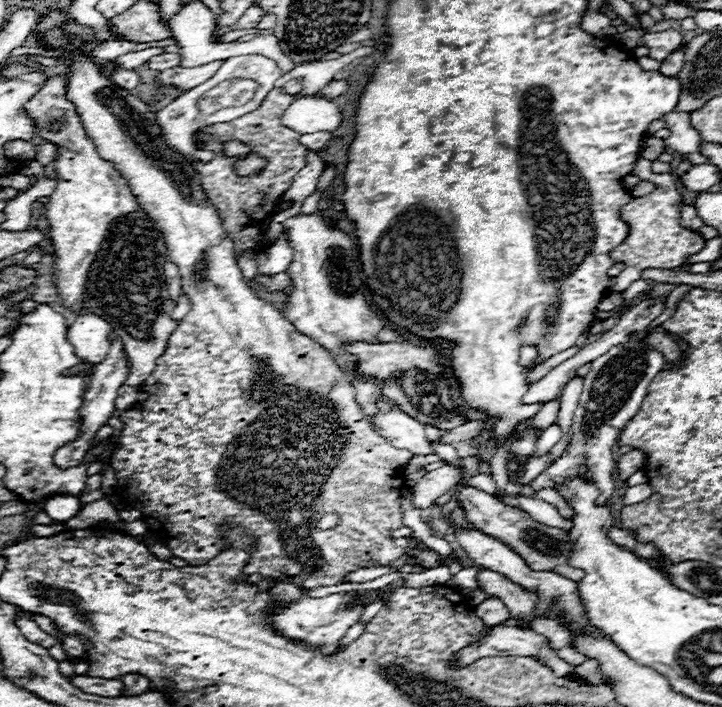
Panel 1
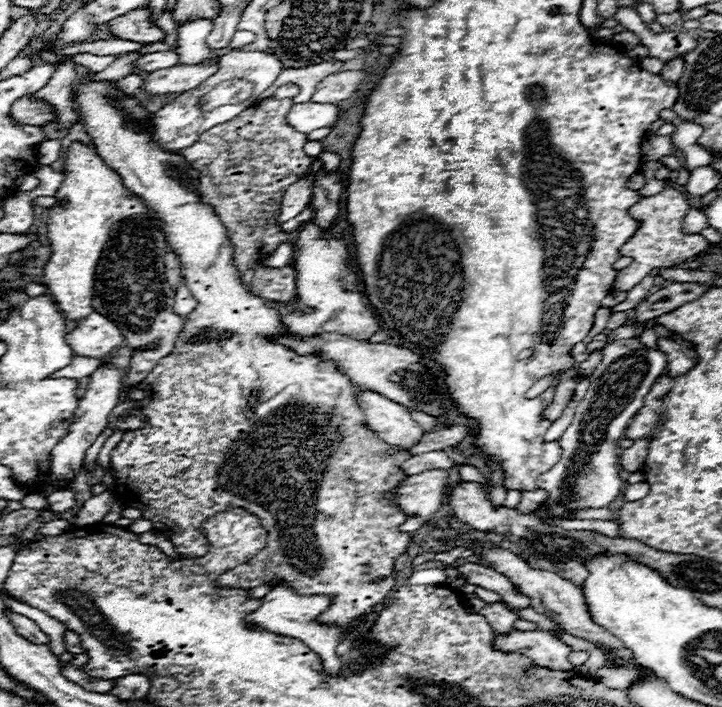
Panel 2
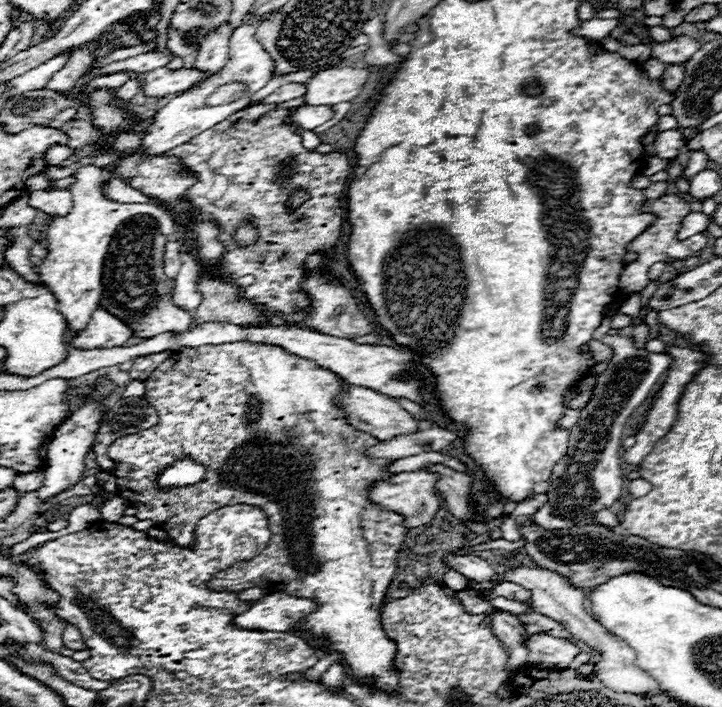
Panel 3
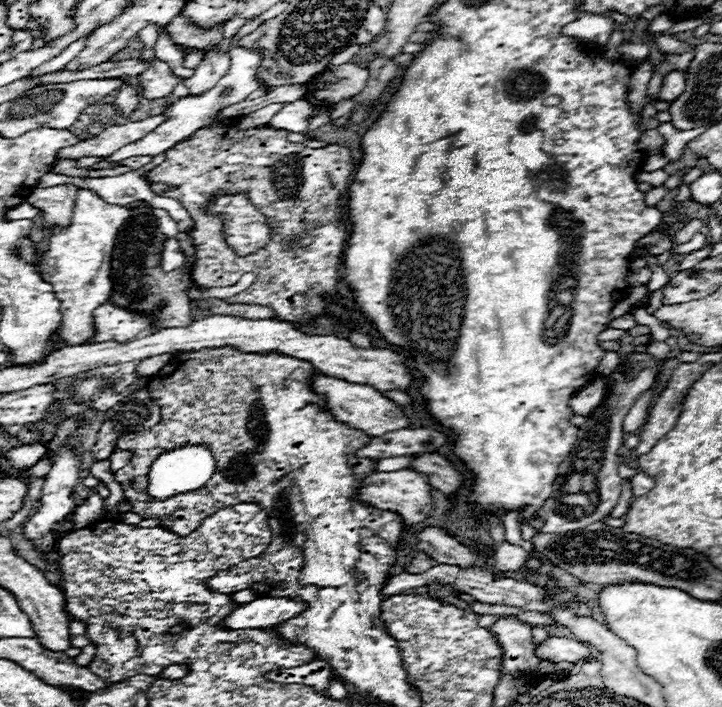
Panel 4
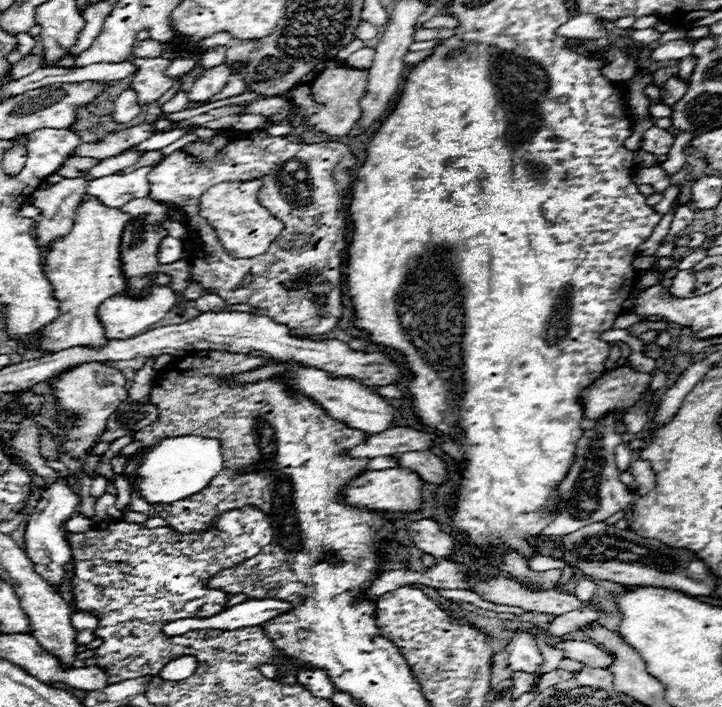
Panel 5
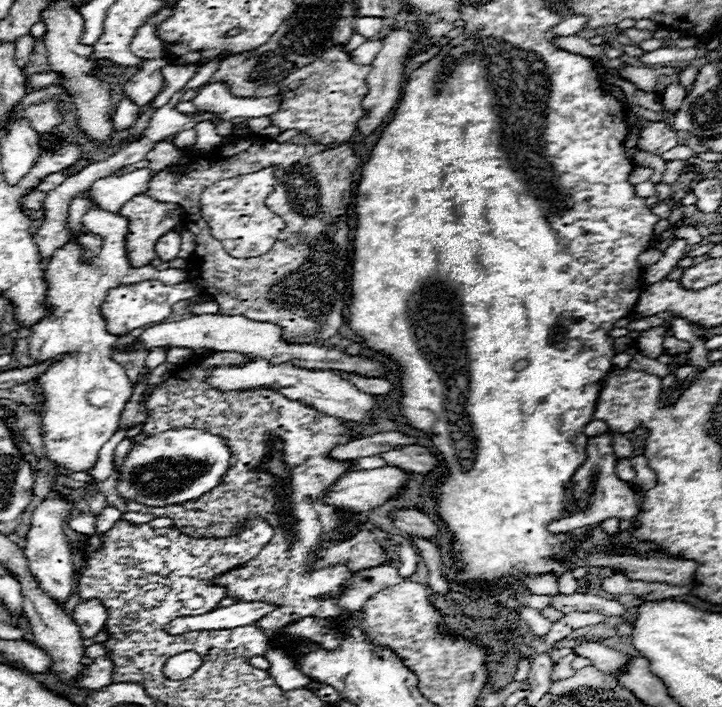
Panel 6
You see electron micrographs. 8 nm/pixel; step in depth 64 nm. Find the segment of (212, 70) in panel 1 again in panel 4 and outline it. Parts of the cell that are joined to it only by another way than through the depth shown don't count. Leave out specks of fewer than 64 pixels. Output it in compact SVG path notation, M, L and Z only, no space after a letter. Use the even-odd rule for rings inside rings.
M152 60L150 68L138 74L138 92L146 100L166 98L178 82L180 78L170 72L170 66L164 60Z

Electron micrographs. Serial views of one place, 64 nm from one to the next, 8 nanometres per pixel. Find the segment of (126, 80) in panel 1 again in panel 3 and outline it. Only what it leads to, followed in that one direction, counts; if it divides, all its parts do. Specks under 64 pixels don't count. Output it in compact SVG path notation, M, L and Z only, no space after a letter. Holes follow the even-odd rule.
M128 80L124 86L120 86L118 90L114 90L114 94L116 94L116 98L120 102L130 102L138 92L140 92L140 84L136 80Z

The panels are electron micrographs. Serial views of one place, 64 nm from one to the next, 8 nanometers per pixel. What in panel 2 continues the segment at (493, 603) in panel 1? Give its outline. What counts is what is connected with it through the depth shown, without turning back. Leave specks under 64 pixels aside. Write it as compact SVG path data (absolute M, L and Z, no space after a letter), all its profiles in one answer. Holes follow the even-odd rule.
M488 604L486 608L480 610L480 614L488 620L488 624L492 626L492 630L496 634L508 634L514 630L514 622L518 620L518 616L514 612L510 612L508 608L504 608L502 604Z

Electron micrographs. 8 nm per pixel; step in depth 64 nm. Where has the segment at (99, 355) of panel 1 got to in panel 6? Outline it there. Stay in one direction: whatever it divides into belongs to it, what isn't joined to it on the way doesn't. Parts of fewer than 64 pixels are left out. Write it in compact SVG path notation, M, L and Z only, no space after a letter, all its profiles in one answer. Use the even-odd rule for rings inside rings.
M146 280L146 282L134 282L128 286L118 286L112 288L102 306L102 316L108 322L108 330L116 336L122 336L134 328L146 326L146 324L158 324L164 322L170 312L172 306L180 300L190 300L194 296L200 294L200 288L194 282L186 282L186 284L176 284L176 286L166 286L158 280Z

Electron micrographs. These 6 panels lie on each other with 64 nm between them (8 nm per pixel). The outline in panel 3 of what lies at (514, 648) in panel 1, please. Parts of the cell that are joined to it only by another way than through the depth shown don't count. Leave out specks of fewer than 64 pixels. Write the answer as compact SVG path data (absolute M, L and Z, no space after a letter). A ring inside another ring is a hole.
M548 634L530 636L526 646L532 654L532 664L548 670L562 670L572 664L572 660L582 652L578 642L566 638L554 638Z

